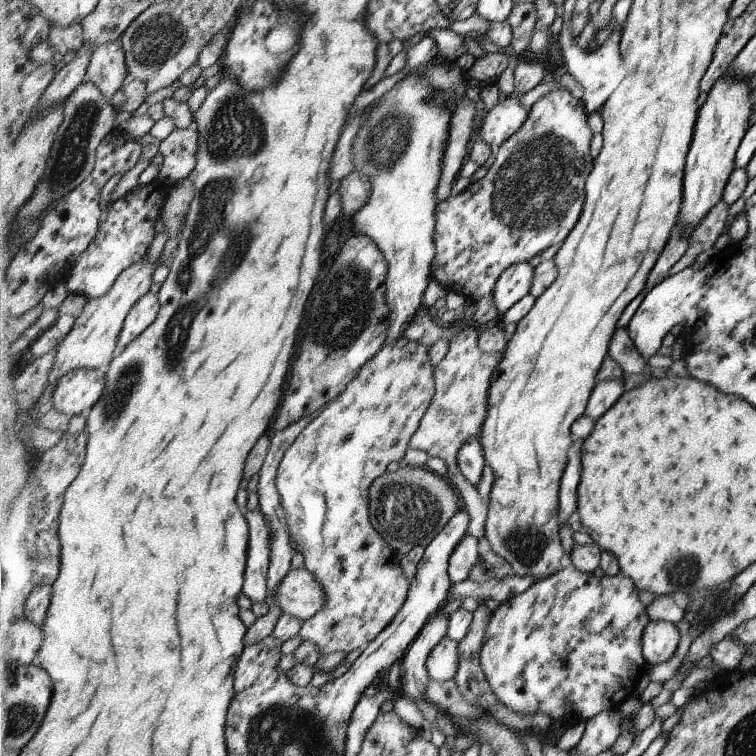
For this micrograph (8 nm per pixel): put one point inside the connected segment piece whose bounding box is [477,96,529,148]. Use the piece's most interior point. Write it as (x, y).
(503, 120)

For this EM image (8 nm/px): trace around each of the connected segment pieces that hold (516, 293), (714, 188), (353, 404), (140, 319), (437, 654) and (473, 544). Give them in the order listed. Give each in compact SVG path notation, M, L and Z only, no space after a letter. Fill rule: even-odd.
M529 263L515 264L504 270L494 290L495 305L500 315L529 293L532 279L533 267Z
M732 66L715 82L707 100L700 107L699 120L696 121L695 136L688 153L686 179L683 181L683 204L679 212L678 225L685 235L691 238L695 226L723 198L723 190L734 173L735 154L749 129L748 118L753 111L751 78L733 75Z
M400 337L393 341L386 340L382 348L363 364L354 380L347 385L347 388L309 421L307 427L295 438L295 441L288 447L288 450L286 450L280 461L275 483L281 498L282 508L286 513L289 540L295 545L296 551L303 556L303 566L311 571L311 573L315 575L315 579L323 586L326 598L323 608L310 620L304 621L298 632L299 636L301 636L304 641L313 642L317 646L320 656L323 654L330 654L331 652L344 651L348 654L352 652L352 650L356 650L356 648L362 648L362 646L370 644L391 624L392 620L395 618L395 614L399 612L404 601L407 600L406 592L409 592L408 580L406 580L404 574L402 574L402 568L399 562L400 557L396 554L390 556L390 550L388 550L386 546L382 546L382 550L374 550L374 554L372 554L372 548L380 548L380 546L374 546L374 544L376 544L374 540L382 540L383 535L375 529L370 519L370 488L376 481L376 478L382 476L394 460L402 460L402 456L404 456L404 452L406 452L406 448L408 448L408 440L410 440L416 430L418 430L420 421L426 409L429 407L434 393L434 366L431 362L430 349L428 349L428 346L412 339L407 339L406 337ZM376 556L388 556L390 560L388 560L386 564L380 566L380 560L378 560Z
M148 293L132 309L120 337L118 354L122 354L130 344L140 338L158 320L162 308L159 293Z
M444 637L427 658L428 676L435 681L447 681L454 678L459 665L457 642Z
M471 533L466 534L459 542L450 558L448 574L455 584L469 578L472 567L479 561L479 540Z

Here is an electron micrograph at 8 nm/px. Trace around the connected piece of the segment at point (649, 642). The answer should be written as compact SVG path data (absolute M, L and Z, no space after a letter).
M652 621L645 630L643 653L650 666L666 662L674 656L680 632L670 621Z

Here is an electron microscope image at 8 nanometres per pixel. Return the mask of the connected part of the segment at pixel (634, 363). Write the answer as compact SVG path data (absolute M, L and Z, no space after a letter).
M627 327L616 330L609 355L623 368L624 376L640 374L647 365L647 360L639 353Z

